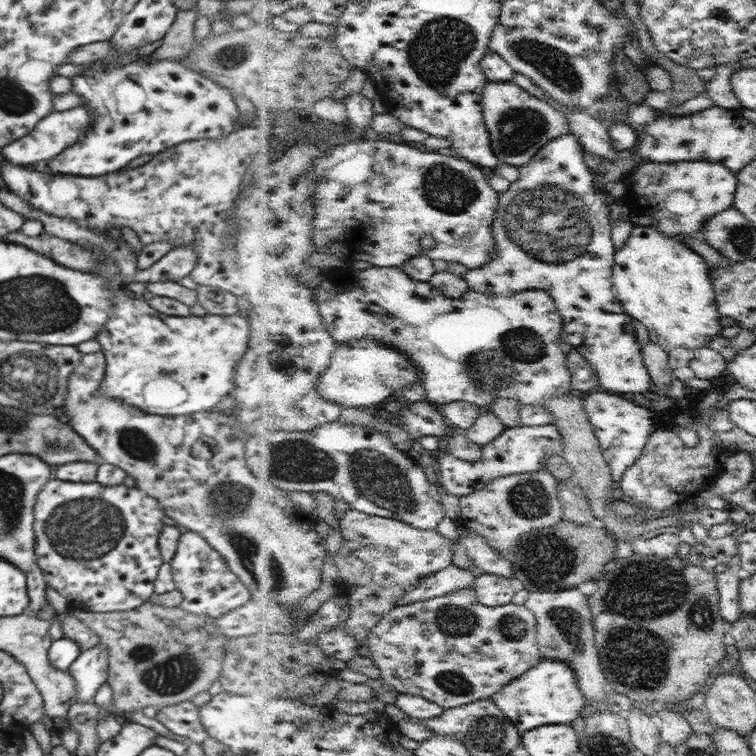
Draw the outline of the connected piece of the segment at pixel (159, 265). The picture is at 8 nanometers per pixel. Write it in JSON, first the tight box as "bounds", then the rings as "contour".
{"bounds":[134,247,197,282],"contour":[[[174,247],[148,269],[134,272],[134,282],[178,282],[190,276],[197,255],[189,247]]]}

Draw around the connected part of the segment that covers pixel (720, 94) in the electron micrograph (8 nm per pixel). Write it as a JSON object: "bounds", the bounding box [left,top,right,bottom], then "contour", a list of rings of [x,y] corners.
{"bounds":[706,65,741,110],"contour":[[[718,65],[715,69],[714,76],[706,82],[706,95],[714,102],[714,106],[739,110],[741,103],[734,95],[730,82],[730,77],[736,70],[728,65]]]}

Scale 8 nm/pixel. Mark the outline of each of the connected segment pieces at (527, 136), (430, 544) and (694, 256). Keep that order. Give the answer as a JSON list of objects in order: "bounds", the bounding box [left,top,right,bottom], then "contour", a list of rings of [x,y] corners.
[{"bounds":[485,80,572,168],"contour":[[[515,80],[510,82],[489,81],[485,90],[485,121],[490,129],[494,150],[498,158],[518,168],[528,165],[552,140],[572,133],[567,115],[547,100],[530,94]]]},{"bounds":[336,509,456,645],"contour":[[[354,509],[345,512],[341,519],[341,530],[346,540],[344,546],[340,548],[340,552],[336,554],[336,563],[340,568],[343,583],[350,590],[348,598],[349,604],[352,605],[351,618],[348,620],[346,628],[365,645],[368,645],[369,636],[374,627],[378,626],[389,612],[398,608],[400,600],[402,601],[408,592],[418,588],[422,584],[422,580],[426,580],[428,576],[456,563],[456,554],[454,554],[456,541],[446,538],[438,530],[422,531],[400,520],[367,514]]]},{"bounds":[614,226,722,350],"contour":[[[636,226],[628,244],[617,253],[614,268],[616,289],[624,308],[649,330],[650,339],[669,350],[706,348],[708,342],[722,334],[721,313],[718,312],[716,288],[710,268],[698,252],[694,252],[686,242],[672,238],[658,230],[658,226]]]}]

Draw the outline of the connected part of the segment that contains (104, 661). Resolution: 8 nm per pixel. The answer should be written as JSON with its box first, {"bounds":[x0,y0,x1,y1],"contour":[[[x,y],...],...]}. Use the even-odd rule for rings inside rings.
{"bounds":[67,644,108,703],"contour":[[[102,644],[80,653],[67,670],[76,680],[74,703],[94,703],[98,688],[108,680],[108,666],[108,650]]]}

